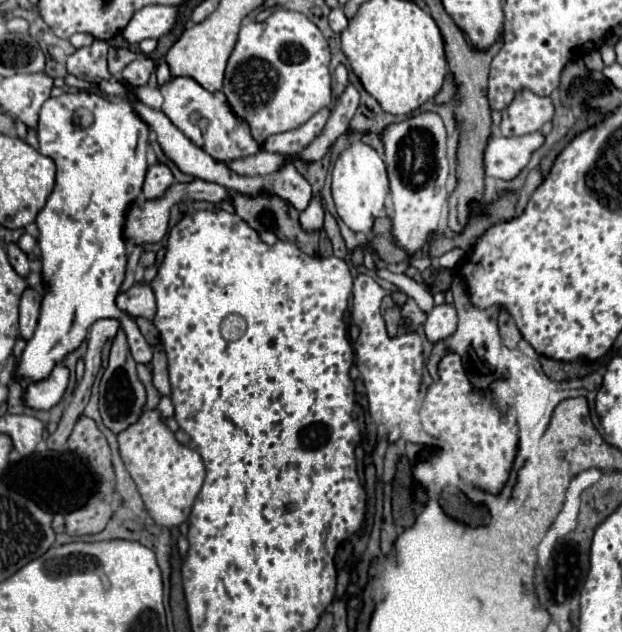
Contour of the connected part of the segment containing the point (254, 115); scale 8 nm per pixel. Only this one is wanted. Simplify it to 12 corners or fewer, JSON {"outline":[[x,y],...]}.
{"outline":[[300,12],[240,26],[222,92],[262,146],[332,106]]}

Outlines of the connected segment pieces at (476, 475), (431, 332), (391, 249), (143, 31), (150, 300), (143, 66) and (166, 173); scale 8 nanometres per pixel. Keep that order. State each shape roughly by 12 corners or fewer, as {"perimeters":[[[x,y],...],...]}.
{"perimeters":[[[442,358],[420,410],[460,476],[498,494],[518,446],[516,380],[474,392]],[[436,306],[424,324],[436,344],[456,332],[456,310]],[[376,218],[374,242],[378,258],[388,264],[410,262],[412,256],[392,238],[392,218]],[[144,6],[122,30],[130,44],[158,40],[174,26],[176,6]],[[134,284],[118,292],[116,306],[152,320],[156,314],[150,286]],[[138,56],[122,70],[128,84],[146,86],[156,64]],[[166,164],[148,166],[144,196],[160,198],[174,182]]]}

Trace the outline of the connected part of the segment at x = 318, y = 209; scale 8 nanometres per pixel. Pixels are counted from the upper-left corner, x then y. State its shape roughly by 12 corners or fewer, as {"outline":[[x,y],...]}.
{"outline":[[318,198],[300,212],[306,232],[322,230],[324,208]]}

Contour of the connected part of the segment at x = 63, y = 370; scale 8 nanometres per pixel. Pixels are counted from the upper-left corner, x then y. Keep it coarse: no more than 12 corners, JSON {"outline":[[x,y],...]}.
{"outline":[[64,362],[48,378],[30,382],[22,400],[50,410],[62,400],[70,370]]}

